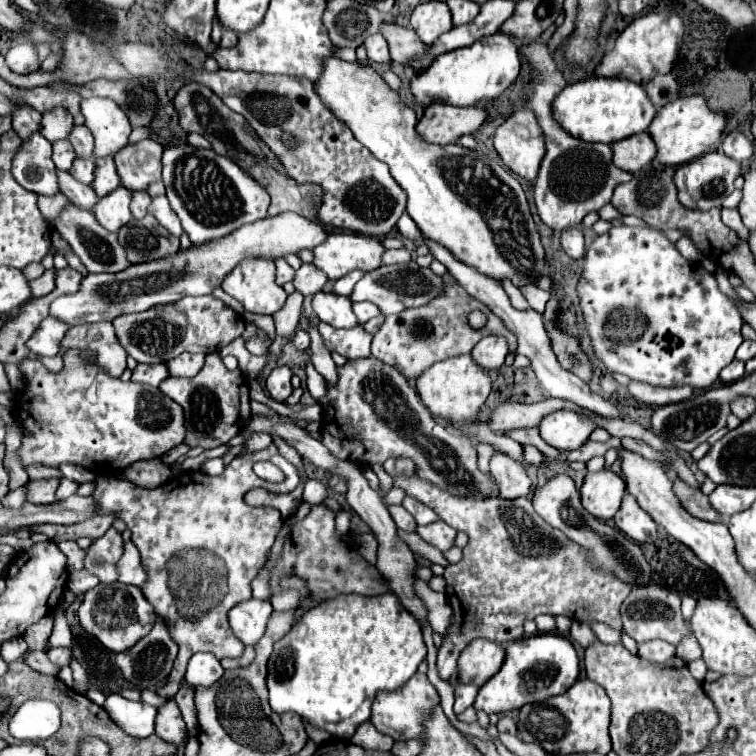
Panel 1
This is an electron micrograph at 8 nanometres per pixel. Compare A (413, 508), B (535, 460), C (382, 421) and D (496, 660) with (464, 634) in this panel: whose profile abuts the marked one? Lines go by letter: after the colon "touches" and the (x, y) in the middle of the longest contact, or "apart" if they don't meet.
A: touches (425, 504)
B: apart
C: touches (449, 491)
D: touches (471, 641)

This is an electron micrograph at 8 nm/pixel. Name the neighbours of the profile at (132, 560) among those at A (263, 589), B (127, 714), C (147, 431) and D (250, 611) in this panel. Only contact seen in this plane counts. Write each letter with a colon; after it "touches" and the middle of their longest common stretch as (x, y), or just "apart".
A: apart
B: apart
C: apart
D: apart

